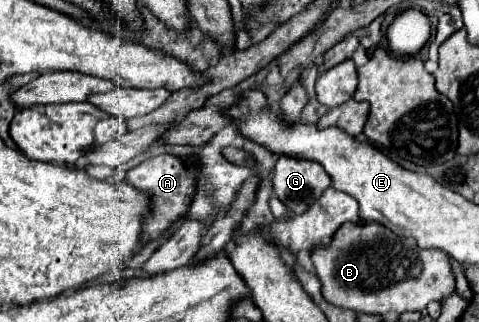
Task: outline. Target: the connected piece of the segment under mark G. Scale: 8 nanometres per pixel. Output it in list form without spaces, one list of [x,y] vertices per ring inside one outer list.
[[[281,156],[275,164],[273,192],[291,214],[307,212],[309,204],[315,204],[329,186],[331,180],[317,162]]]

